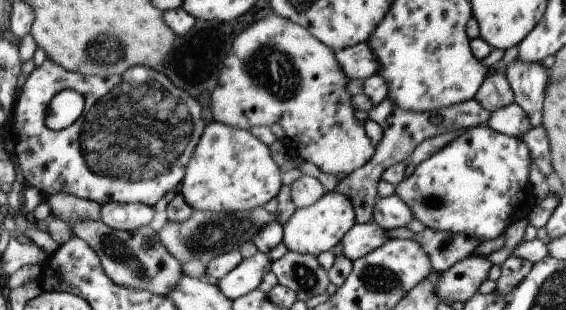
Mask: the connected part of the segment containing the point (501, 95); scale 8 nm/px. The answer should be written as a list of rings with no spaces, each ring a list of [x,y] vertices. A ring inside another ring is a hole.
[[[503,71],[488,75],[474,95],[474,100],[489,113],[513,102],[513,92]]]

